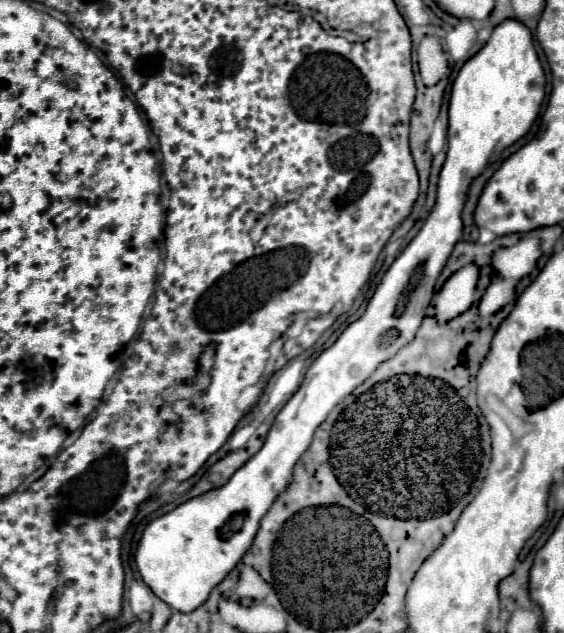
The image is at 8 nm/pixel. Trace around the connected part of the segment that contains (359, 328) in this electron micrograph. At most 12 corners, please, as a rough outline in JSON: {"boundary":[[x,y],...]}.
{"boundary":[[494,27],[448,105],[436,205],[226,485],[146,525],[190,613],[250,549],[316,427],[414,339],[470,181],[540,113],[530,29]]}

